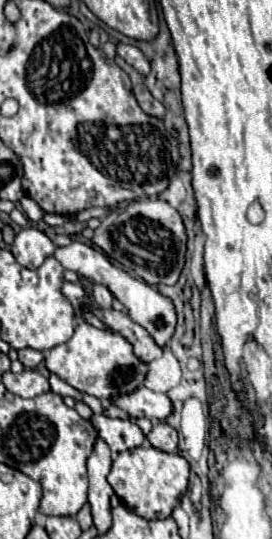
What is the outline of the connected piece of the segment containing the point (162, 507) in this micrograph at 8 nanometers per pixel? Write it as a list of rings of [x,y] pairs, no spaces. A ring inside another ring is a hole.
[[[134,448],[120,452],[118,458],[112,462],[112,470],[108,474],[108,482],[118,498],[132,508],[138,516],[146,520],[154,518],[168,518],[172,510],[180,504],[180,498],[188,490],[190,480],[190,464],[180,454],[168,454],[158,448]]]

